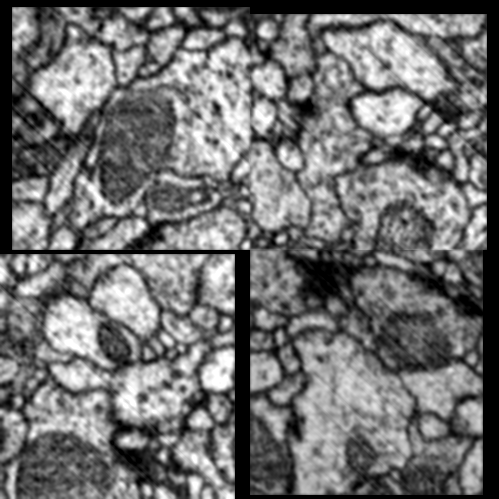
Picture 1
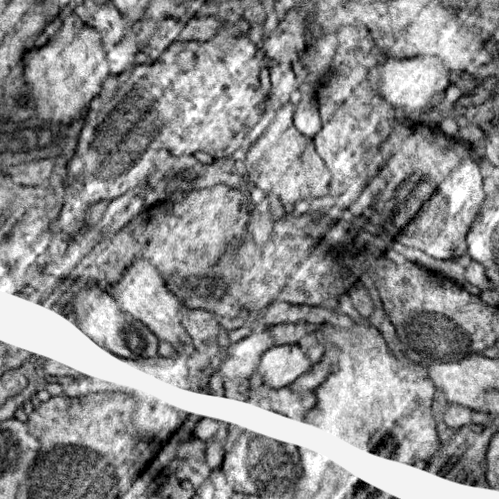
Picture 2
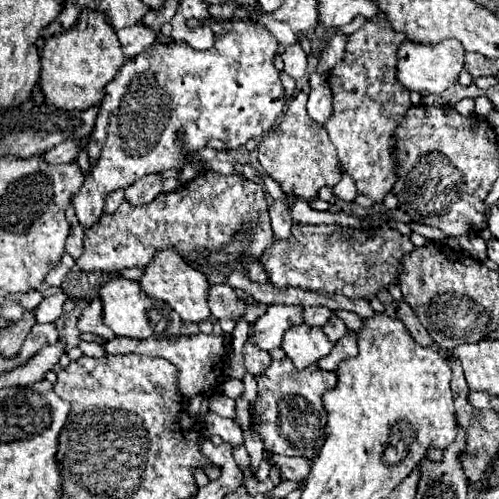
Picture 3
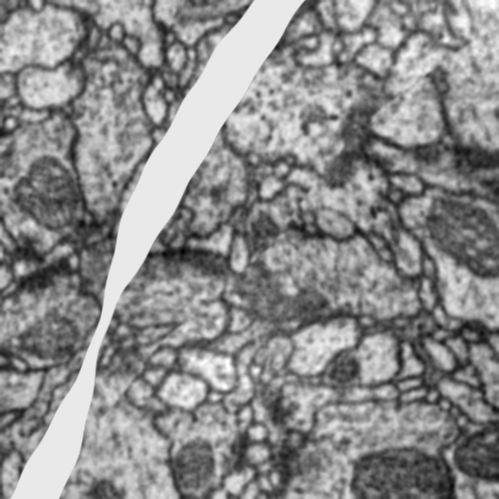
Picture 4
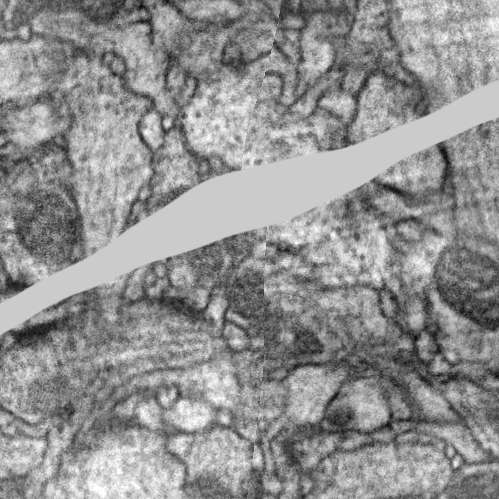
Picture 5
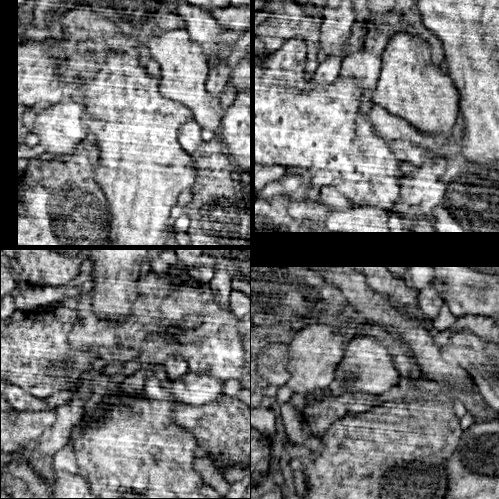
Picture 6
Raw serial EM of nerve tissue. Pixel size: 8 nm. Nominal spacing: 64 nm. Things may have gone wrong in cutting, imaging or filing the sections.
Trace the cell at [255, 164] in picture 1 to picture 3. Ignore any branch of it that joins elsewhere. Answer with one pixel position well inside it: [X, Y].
[298, 154]

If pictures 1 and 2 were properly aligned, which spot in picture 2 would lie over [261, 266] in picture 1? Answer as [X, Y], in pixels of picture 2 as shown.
[283, 256]

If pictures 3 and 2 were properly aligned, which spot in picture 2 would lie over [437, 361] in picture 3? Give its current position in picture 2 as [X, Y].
[419, 379]

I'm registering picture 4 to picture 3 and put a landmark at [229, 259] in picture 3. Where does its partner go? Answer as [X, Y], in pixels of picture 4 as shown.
[275, 311]

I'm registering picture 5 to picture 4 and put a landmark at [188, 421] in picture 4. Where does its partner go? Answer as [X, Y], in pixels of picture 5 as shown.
[202, 445]

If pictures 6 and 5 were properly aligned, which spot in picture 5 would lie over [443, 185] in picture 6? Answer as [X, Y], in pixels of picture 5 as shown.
[434, 262]

